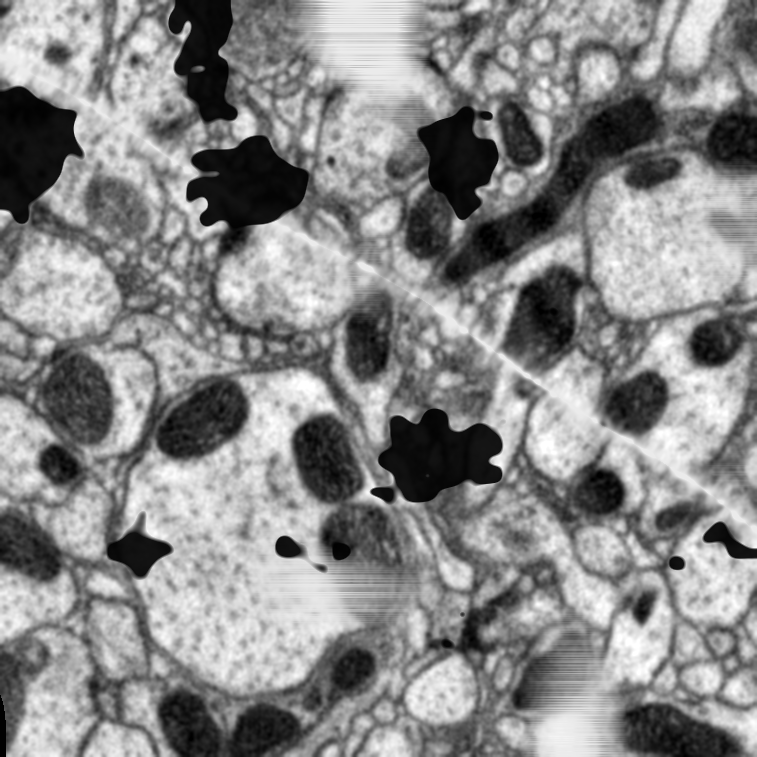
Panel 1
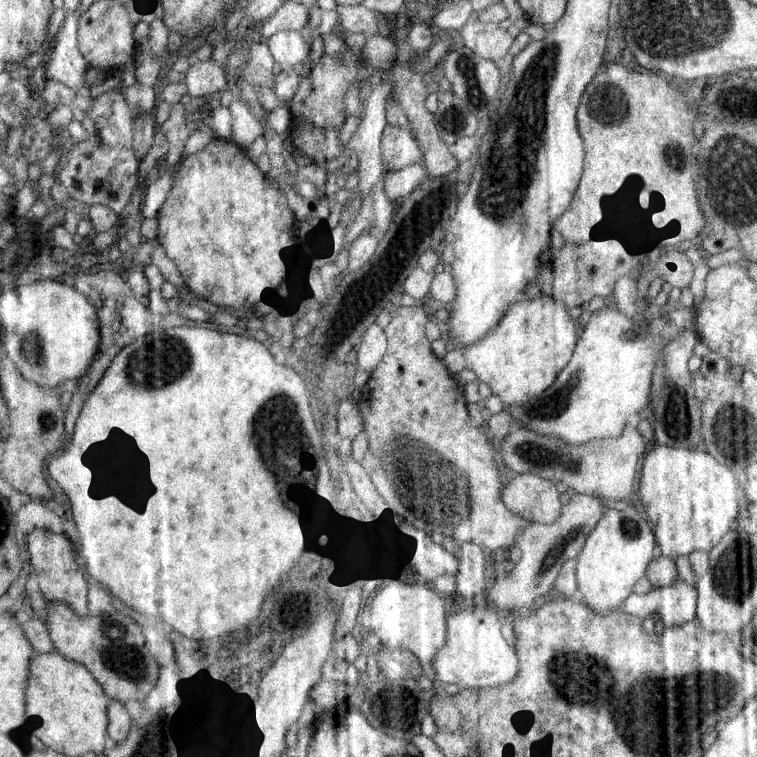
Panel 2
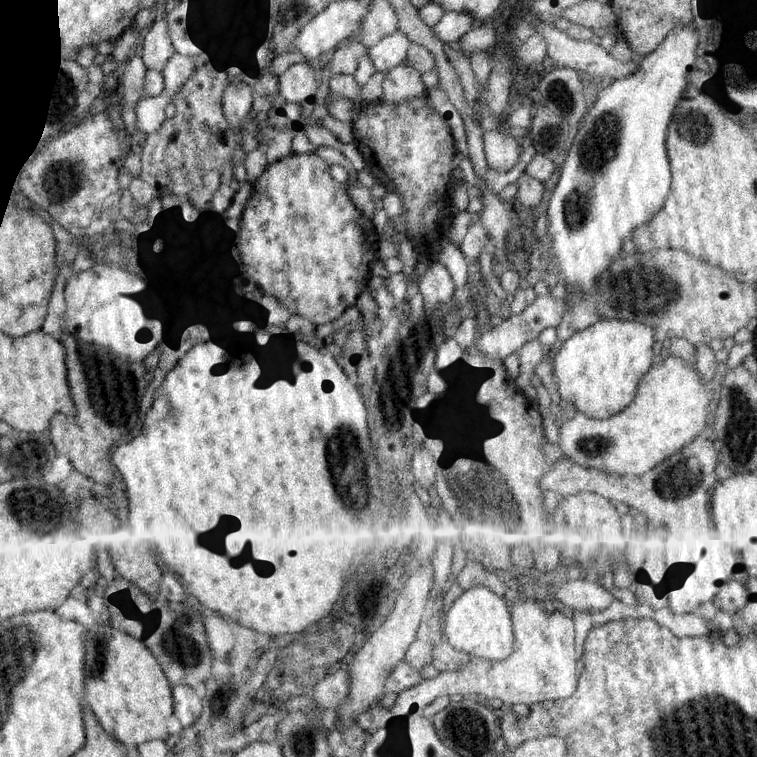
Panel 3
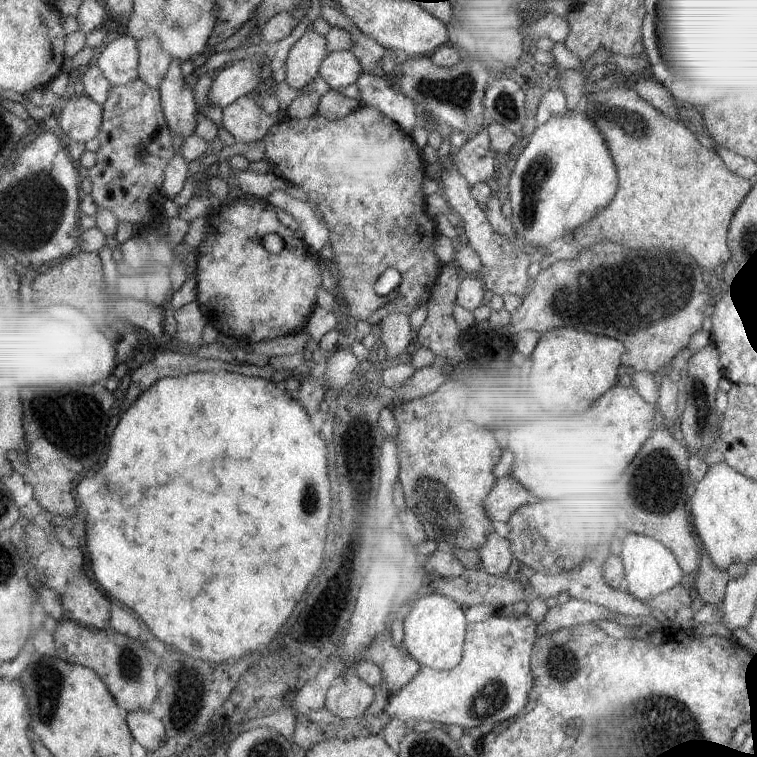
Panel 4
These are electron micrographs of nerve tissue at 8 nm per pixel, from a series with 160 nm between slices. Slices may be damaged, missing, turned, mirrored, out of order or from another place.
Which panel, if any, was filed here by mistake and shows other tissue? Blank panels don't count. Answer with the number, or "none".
none

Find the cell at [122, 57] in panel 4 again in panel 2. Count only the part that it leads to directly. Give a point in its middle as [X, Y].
[104, 38]

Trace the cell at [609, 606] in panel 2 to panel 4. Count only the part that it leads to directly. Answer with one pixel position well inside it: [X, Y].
[649, 569]

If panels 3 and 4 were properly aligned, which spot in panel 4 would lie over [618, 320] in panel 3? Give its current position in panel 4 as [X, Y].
[577, 334]

